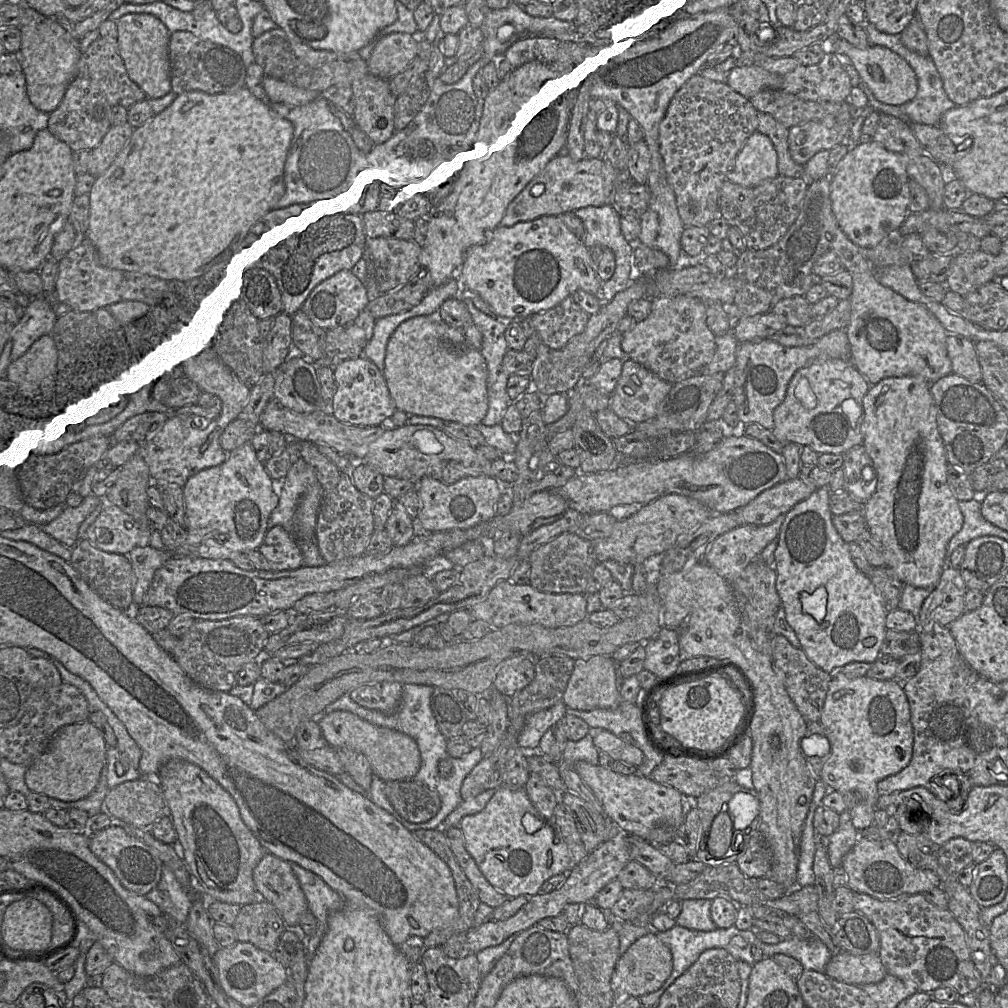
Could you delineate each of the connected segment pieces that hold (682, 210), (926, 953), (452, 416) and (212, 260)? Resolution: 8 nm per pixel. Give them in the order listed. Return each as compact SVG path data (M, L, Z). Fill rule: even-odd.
M698 74L691 76L672 96L669 101L663 116L659 123L659 151L663 158L666 171L667 181L673 189L679 217L685 227L688 226L706 226L716 217L721 217L718 206L718 191L721 184L726 180L726 174L733 169L735 158L747 138L753 134L758 125L758 111L751 104L749 99L746 99L724 82L716 82L705 79Z
M854 893L853 908L855 912L864 915L876 928L880 937L879 956L887 974L893 975L903 981L911 981L917 986L918 992L930 994L939 988L952 988L956 990L958 994L966 995L971 992L977 992L982 987L982 978L971 959L970 951L966 942L965 931L948 908L941 909L935 906L924 896L924 894L902 894L894 899L879 900L865 893Z
M437 314L403 321L389 338L384 358L384 377L397 410L476 426L488 409L487 365L479 350L454 346L437 332Z
M246 86L234 93L211 95L195 90L179 95L164 111L154 115L143 126L135 128L131 139L114 162L96 178L89 194L90 215L86 240L95 247L99 261L104 267L155 277L171 283L173 290L174 282L181 282L193 289L210 284L220 272L251 247L274 217L274 211L285 194L284 169L293 133L292 123L273 112Z

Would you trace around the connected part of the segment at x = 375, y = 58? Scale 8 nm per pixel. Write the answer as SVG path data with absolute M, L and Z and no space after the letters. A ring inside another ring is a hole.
M395 32L380 37L367 60L368 74L390 80L418 57L419 39L408 33Z

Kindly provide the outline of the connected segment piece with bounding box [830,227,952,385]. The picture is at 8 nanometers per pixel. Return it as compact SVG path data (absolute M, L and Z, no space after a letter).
M838 227L832 236L830 250L841 261L853 281L853 291L849 297L851 318L846 333L851 348L850 362L863 374L871 385L889 377L917 376L933 384L952 373L952 363L948 357L947 331L937 318L923 305L905 299L892 289L881 285L875 277L874 266L869 263L855 245Z

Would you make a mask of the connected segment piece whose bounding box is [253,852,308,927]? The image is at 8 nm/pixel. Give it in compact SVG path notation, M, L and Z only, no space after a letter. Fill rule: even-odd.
M267 852L254 868L253 880L262 899L278 910L286 926L299 926L300 916L308 911L308 904L290 863Z

